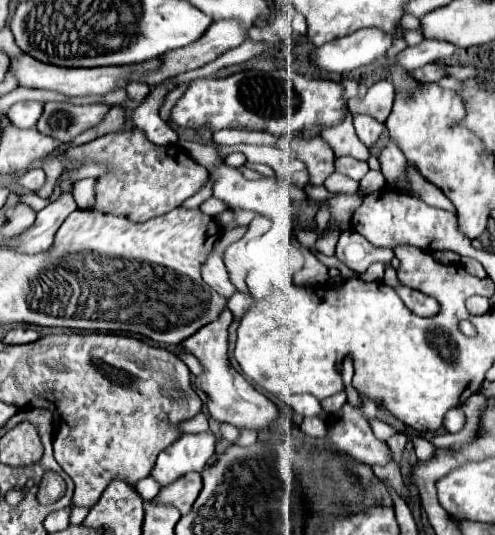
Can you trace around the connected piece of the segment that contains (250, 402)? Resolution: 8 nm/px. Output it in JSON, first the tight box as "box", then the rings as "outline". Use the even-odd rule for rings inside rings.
{"box":[183,310,279,430],"outline":[[[223,310],[215,322],[209,322],[201,330],[197,330],[193,336],[189,336],[183,344],[185,350],[191,352],[201,360],[205,366],[205,372],[195,378],[195,386],[205,392],[207,396],[207,408],[209,414],[219,422],[229,422],[237,428],[253,428],[253,430],[267,430],[275,424],[279,418],[277,406],[265,398],[261,392],[257,392],[231,364],[227,358],[227,328],[233,322],[233,316],[229,310]]]}

